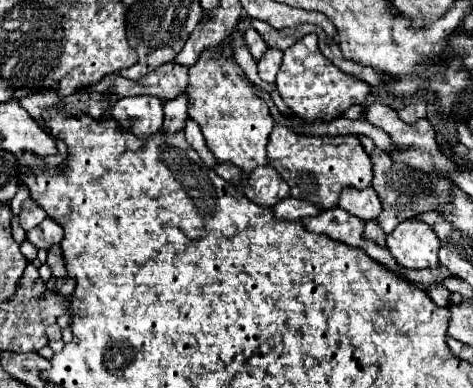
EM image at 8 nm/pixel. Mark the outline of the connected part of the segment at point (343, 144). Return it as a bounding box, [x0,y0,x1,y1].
[267,124,373,208]

